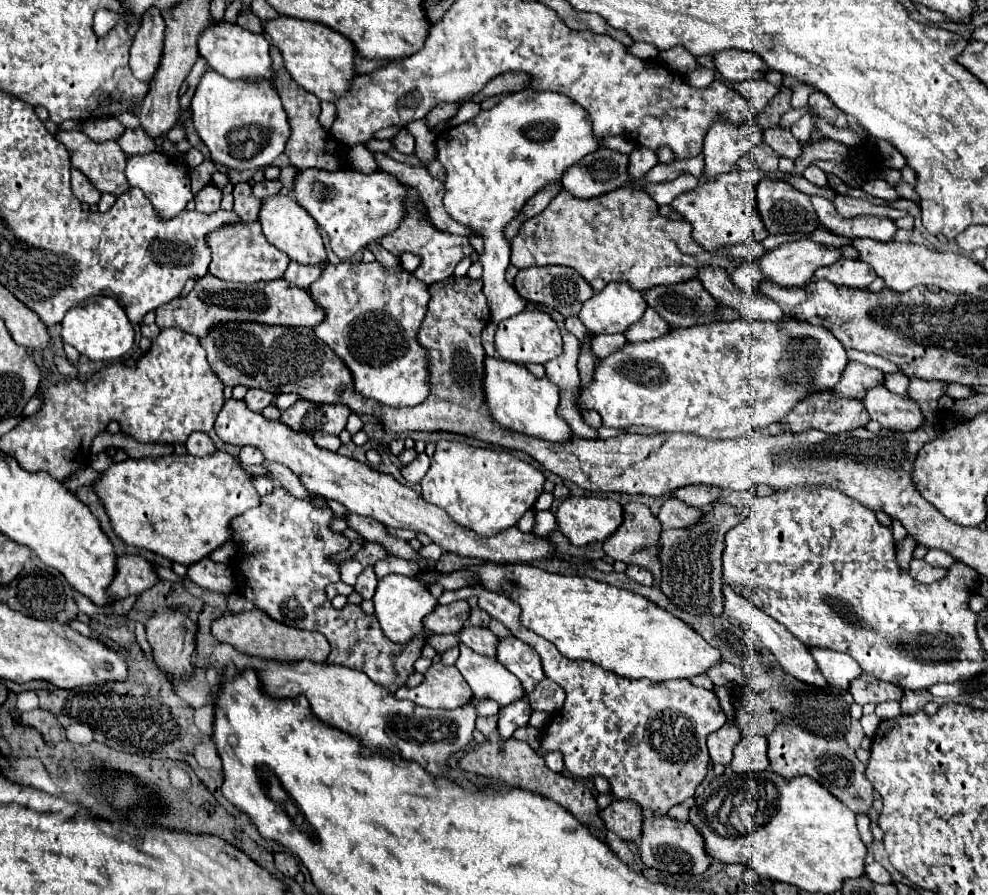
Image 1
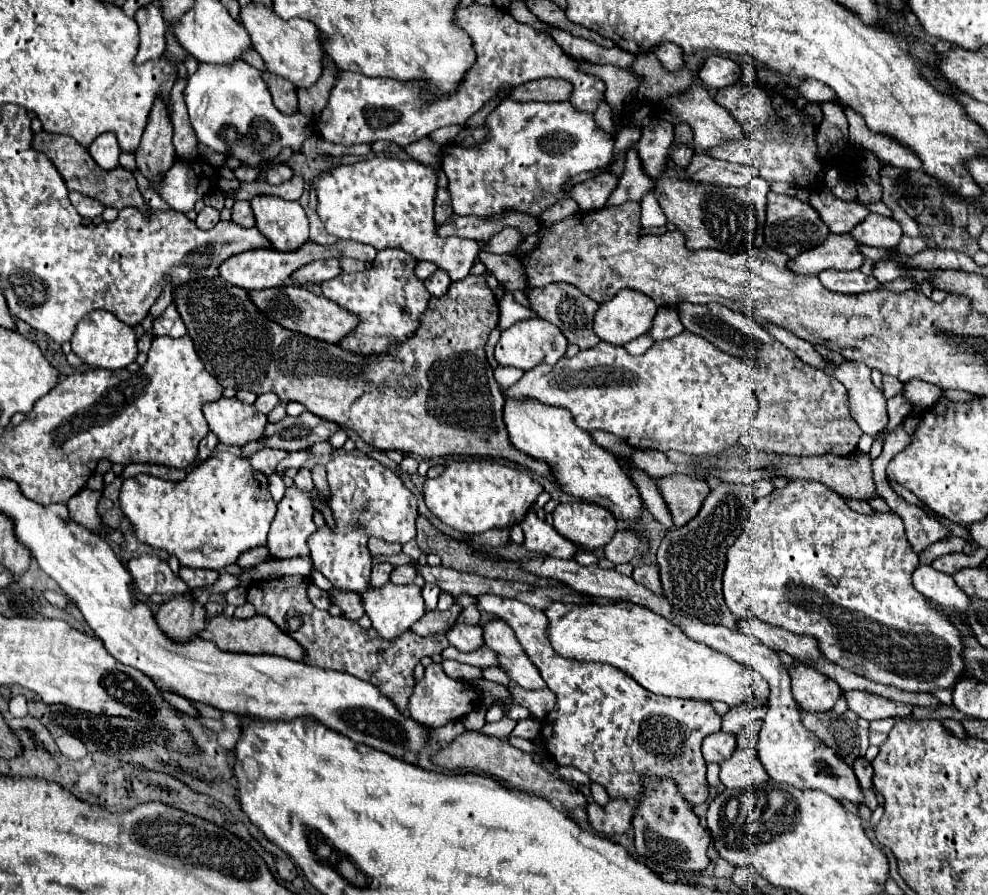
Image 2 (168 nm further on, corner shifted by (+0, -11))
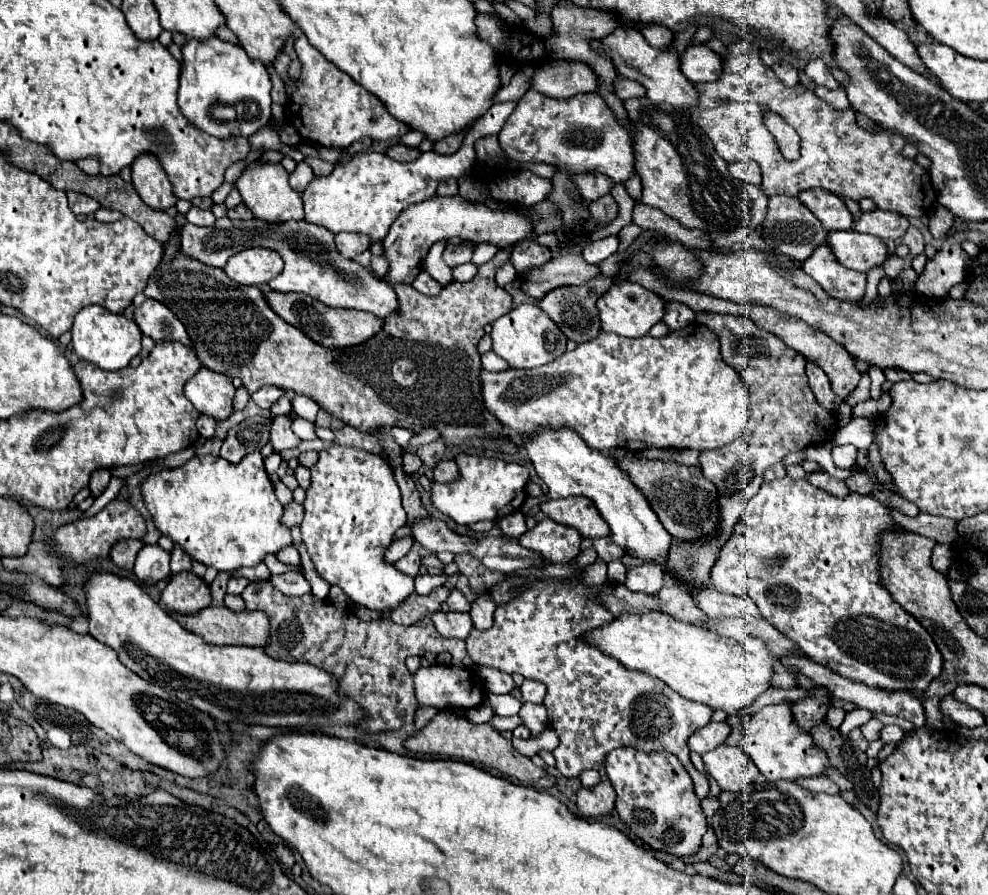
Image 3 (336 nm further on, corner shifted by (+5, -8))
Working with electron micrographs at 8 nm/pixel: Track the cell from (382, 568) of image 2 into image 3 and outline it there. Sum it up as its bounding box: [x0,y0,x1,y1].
[386,536,414,562]

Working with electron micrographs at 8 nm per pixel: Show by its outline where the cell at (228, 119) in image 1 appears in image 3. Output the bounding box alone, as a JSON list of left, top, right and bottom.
[178,38,272,138]

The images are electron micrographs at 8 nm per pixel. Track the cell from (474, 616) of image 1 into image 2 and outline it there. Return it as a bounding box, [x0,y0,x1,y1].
[459,605,479,625]

